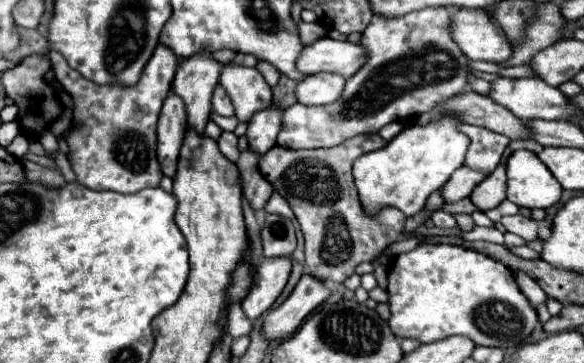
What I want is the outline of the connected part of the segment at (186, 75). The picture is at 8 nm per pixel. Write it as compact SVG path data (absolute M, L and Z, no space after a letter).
M210 52L184 58L178 64L172 90L184 100L188 128L204 136L204 128L210 116L212 90L218 84L222 64L210 58Z

